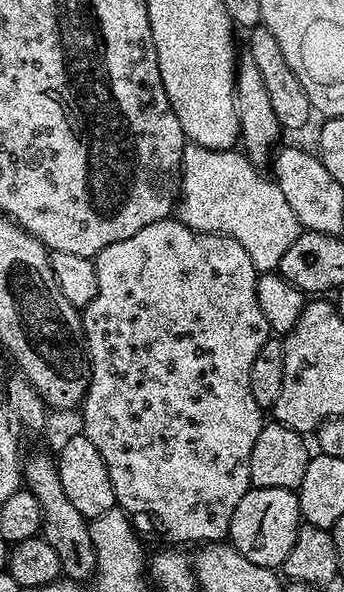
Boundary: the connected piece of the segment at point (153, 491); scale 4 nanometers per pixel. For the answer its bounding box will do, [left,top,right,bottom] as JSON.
[82,218,270,546]

